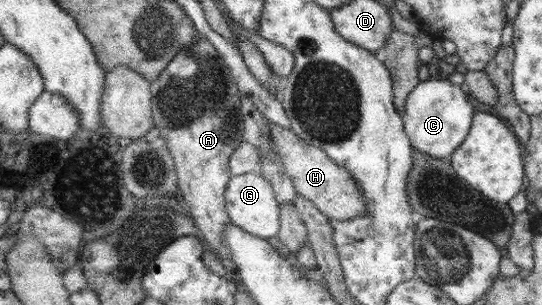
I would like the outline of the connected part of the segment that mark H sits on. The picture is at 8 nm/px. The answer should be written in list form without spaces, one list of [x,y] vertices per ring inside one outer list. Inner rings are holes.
[[[271,123],[270,135],[275,141],[278,161],[292,178],[297,192],[313,201],[316,207],[330,220],[354,219],[367,213],[367,203],[363,191],[354,176],[327,155],[324,148],[302,139],[294,130]]]

